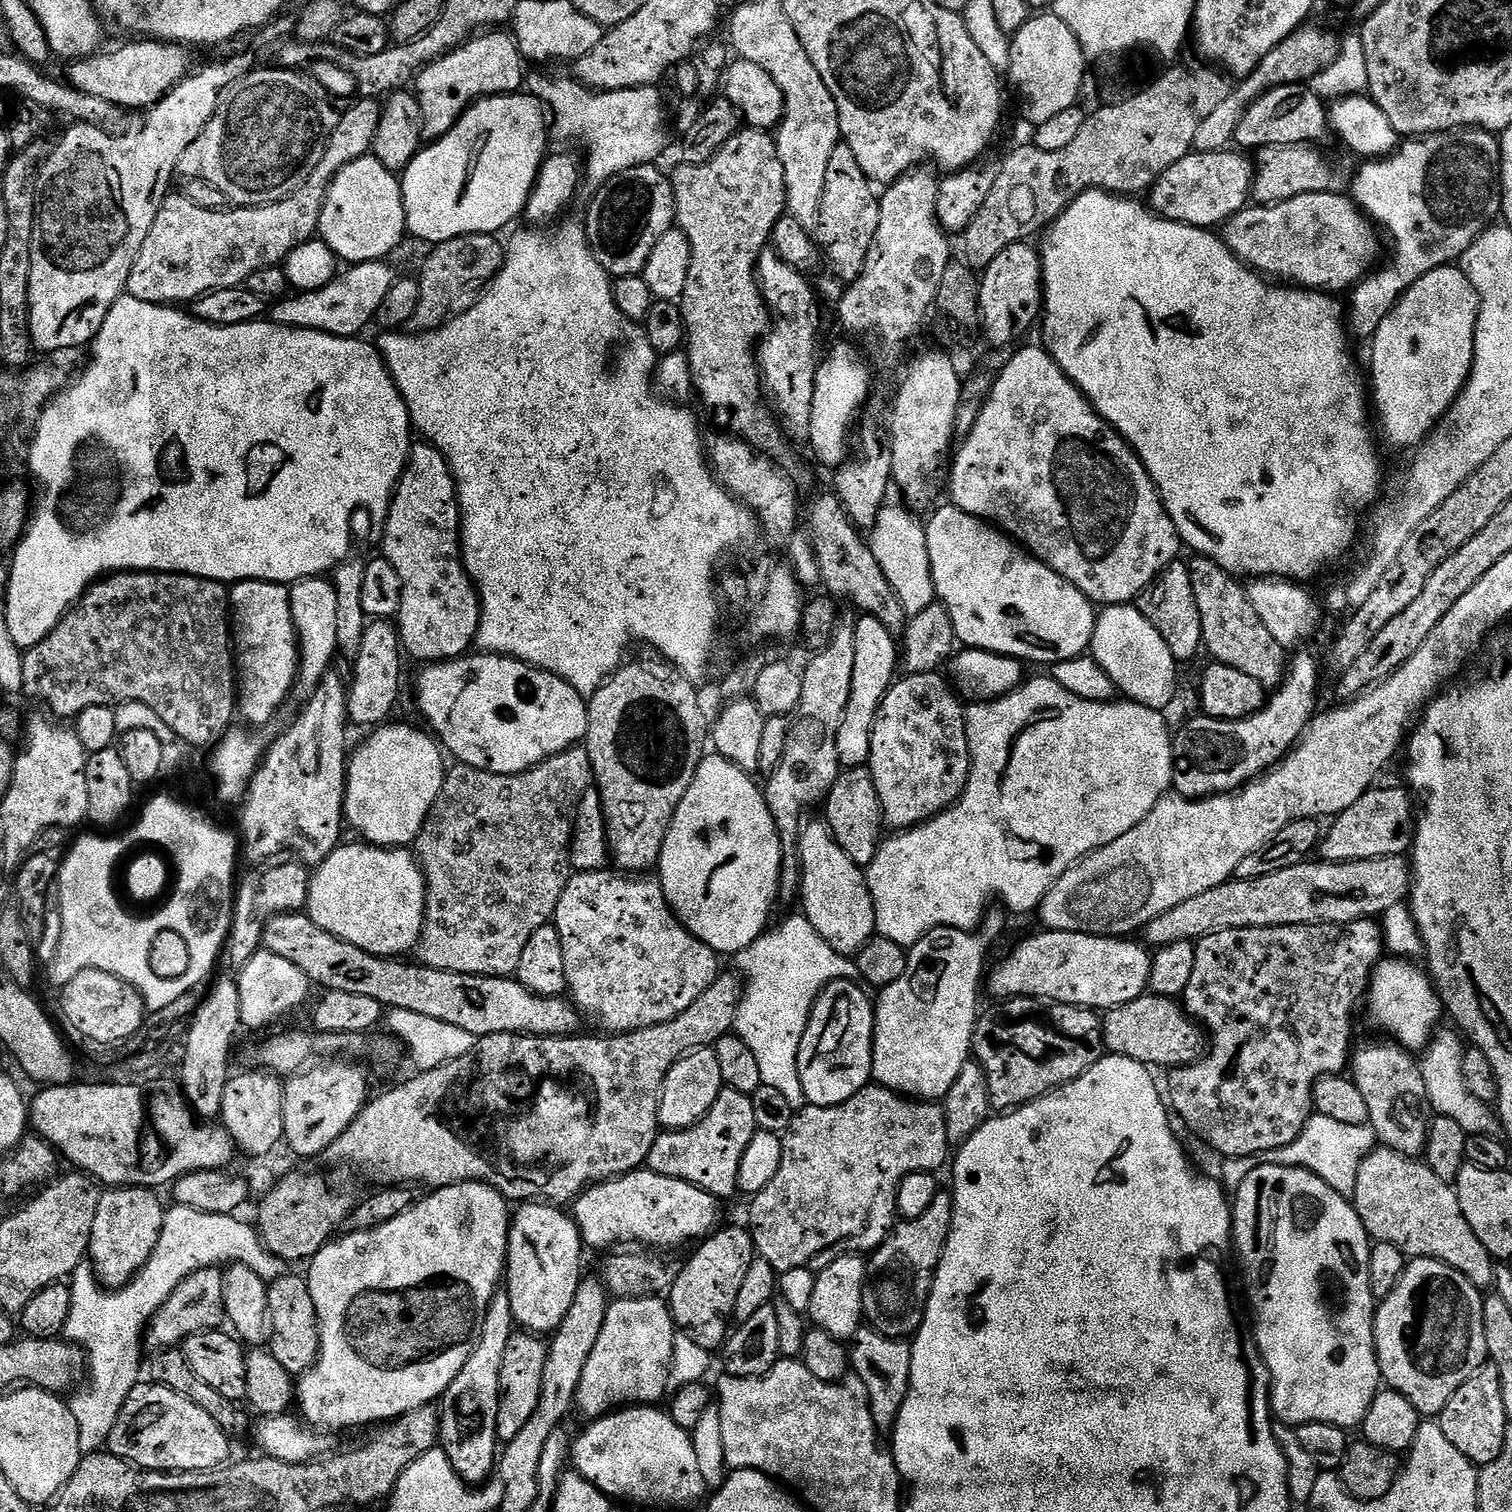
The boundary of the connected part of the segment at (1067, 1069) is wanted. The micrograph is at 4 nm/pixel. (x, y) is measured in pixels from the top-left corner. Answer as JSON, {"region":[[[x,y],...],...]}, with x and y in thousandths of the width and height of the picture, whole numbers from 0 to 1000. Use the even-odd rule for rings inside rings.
{"region":[[[667,660],[659,667],[649,671],[643,685],[642,698],[649,705],[653,726],[659,734],[671,734],[688,725],[692,725],[703,717],[713,714],[721,705],[731,698],[730,678],[723,667],[714,667],[710,664],[697,664],[690,660]]]}

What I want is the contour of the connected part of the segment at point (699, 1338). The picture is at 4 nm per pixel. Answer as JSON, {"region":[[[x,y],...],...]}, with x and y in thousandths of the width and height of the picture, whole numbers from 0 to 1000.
{"region":[[[494,812],[479,812],[471,815],[462,823],[463,825],[452,836],[450,841],[446,842],[444,851],[440,857],[440,862],[444,866],[444,873],[447,875],[448,879],[455,883],[460,890],[468,893],[476,892],[483,883],[483,876],[485,875],[487,869],[487,862],[488,861],[488,853],[496,841],[498,833],[501,833],[501,829],[497,815]]]}

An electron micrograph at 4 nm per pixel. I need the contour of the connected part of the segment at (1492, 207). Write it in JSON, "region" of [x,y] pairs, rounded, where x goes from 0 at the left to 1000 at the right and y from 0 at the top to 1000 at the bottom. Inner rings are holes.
{"region":[[[962,85],[961,87],[950,87],[947,90],[929,92],[923,101],[900,109],[899,114],[894,119],[894,132],[908,148],[921,156],[921,173],[915,178],[913,177],[905,180],[894,191],[894,199],[892,204],[890,201],[890,214],[894,222],[905,226],[910,222],[911,216],[914,216],[914,210],[919,208],[919,205],[929,193],[935,189],[935,187],[949,177],[965,173],[966,169],[970,168],[970,165],[972,165],[976,158],[986,151],[993,142],[991,118],[992,94],[987,88],[981,87],[979,85]]]}

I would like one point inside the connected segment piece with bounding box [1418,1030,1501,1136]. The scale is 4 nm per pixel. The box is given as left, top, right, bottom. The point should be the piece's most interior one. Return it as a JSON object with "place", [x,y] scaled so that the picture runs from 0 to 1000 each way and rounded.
{"place":[952,704]}

